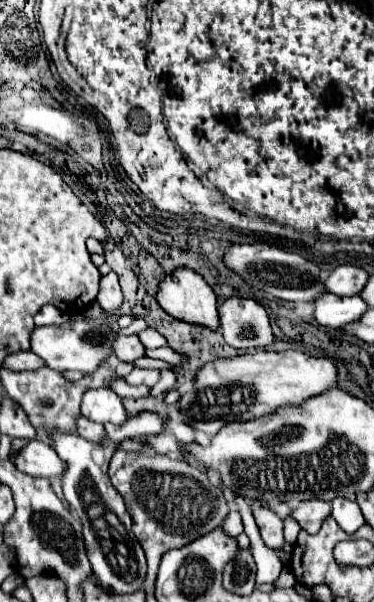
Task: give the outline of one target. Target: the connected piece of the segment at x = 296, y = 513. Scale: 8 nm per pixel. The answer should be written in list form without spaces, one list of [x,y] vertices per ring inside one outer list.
[[[319,499],[301,501],[301,503],[293,509],[293,513],[291,513],[291,517],[297,519],[299,525],[301,525],[305,531],[311,531],[311,533],[319,531],[321,523],[323,523],[323,519],[325,519],[327,515],[331,515],[331,505],[329,505],[327,501],[319,501]]]

